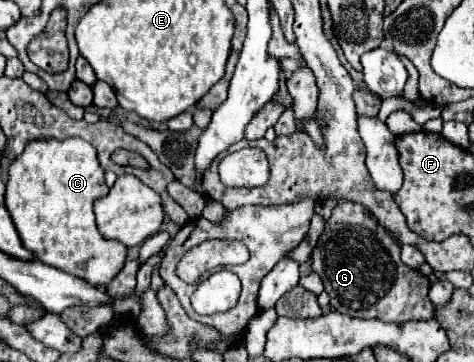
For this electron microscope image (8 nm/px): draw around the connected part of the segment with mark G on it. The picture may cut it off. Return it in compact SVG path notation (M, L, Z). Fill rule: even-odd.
M336 199L336 203L312 255L312 271L322 279L324 291L330 295L330 307L352 317L392 323L432 319L436 305L428 299L430 281L402 263L400 243L394 235L368 209L344 199Z

